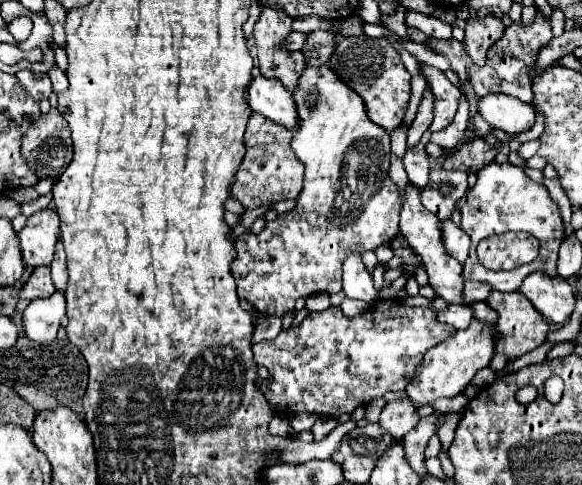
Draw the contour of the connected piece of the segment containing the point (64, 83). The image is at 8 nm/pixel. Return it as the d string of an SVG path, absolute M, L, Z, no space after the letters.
M54 66L54 70L48 72L48 76L52 78L52 88L54 88L56 94L60 94L60 92L64 92L68 88L68 78L58 66Z

